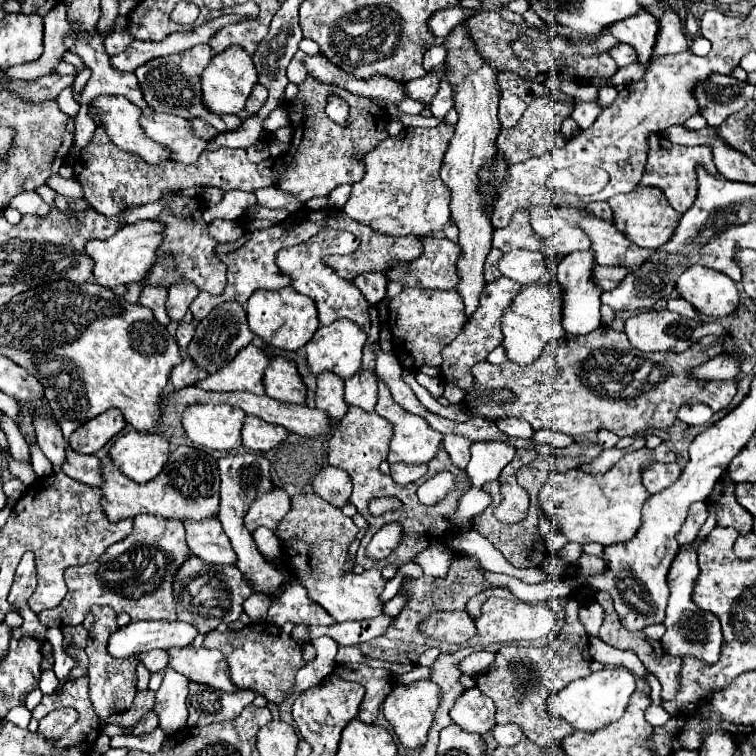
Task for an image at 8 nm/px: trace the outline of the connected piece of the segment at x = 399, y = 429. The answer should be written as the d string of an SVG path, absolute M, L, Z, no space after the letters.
M377 377L377 383L379 383L379 401L375 405L375 411L377 411L377 415L385 417L393 425L393 439L389 443L387 461L389 463L399 463L399 461L403 461L403 463L429 463L437 455L441 441L443 441L443 435L437 433L435 429L431 429L423 417L413 415L413 413L405 411L401 405L397 405L393 401L393 395L391 395L387 383L383 383L379 377Z

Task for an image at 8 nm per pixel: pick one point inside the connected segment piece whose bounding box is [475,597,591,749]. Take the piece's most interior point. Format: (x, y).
(520, 680)

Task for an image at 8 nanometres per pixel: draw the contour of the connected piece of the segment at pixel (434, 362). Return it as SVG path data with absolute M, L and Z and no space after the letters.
M411 289L403 291L389 303L389 327L393 335L393 351L403 369L417 371L423 365L439 367L443 363L441 349L449 345L463 329L467 317L457 291L439 289Z

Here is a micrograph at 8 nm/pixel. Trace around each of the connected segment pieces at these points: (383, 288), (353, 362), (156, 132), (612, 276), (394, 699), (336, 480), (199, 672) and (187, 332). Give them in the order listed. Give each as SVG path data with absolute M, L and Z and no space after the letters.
M375 271L361 273L361 275L357 275L357 279L353 283L365 295L365 299L369 303L383 301L383 297L387 293L387 277L385 277L385 273L375 273Z
M337 319L335 323L327 327L319 327L313 335L313 339L305 345L307 351L307 367L313 375L319 375L323 371L331 371L339 375L341 379L351 379L361 369L361 355L365 345L365 333L357 323L349 323L349 319Z
M145 111L141 113L139 123L149 139L165 147L171 153L171 159L185 165L195 163L207 145L207 141L197 139L189 131L189 123L183 117Z
M595 265L593 267L593 281L603 291L612 290L613 287L619 285L619 281L624 279L627 273L629 273L629 269L625 269L625 267L601 267L601 265Z
M415 681L409 685L395 685L383 701L383 715L393 725L393 733L407 749L419 749L427 741L433 715L439 707L439 689L431 681Z
M325 467L313 479L313 493L335 507L343 507L351 495L351 481L339 467Z
M189 645L189 647L171 647L167 649L167 655L169 655L167 667L185 675L187 679L223 691L237 691L237 687L229 681L229 669L219 651Z
M181 321L179 323L179 327L177 327L177 343L179 343L181 349L187 349L193 333L195 333L195 327L189 321Z

